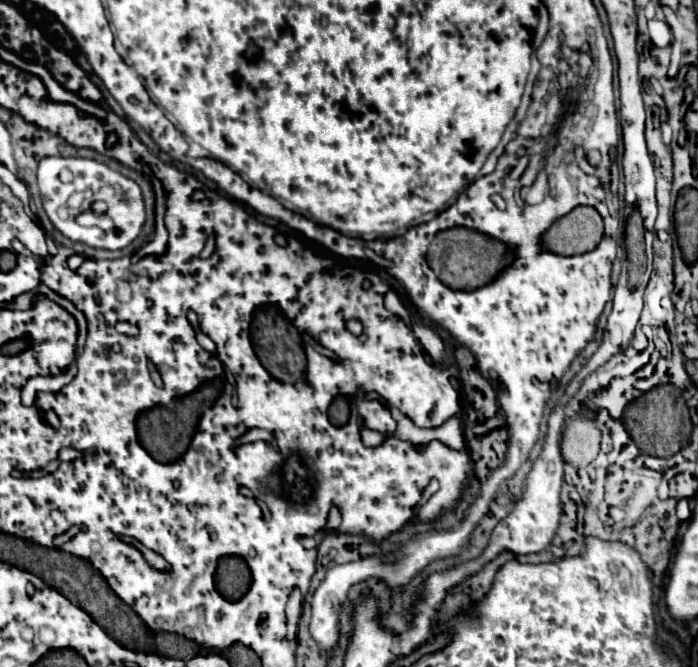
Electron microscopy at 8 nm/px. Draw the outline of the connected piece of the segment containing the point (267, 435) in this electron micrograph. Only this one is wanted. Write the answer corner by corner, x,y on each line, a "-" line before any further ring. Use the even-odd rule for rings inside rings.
252,428
251,430
248,430
246,435
248,435
248,441
249,442
255,442
257,440
265,440
271,442
271,444
275,445
275,437
270,432
259,429
259,428

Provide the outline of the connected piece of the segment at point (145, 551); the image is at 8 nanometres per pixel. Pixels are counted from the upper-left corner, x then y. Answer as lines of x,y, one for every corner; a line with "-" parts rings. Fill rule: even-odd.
121,536
121,540
135,546
143,554
143,557
145,558
146,562
150,566
153,566
153,568
157,570
163,570
166,572
171,571
171,567
169,566
169,564
167,564
167,562
164,560
164,558
161,555
145,547
139,541
133,538
129,538
127,536

